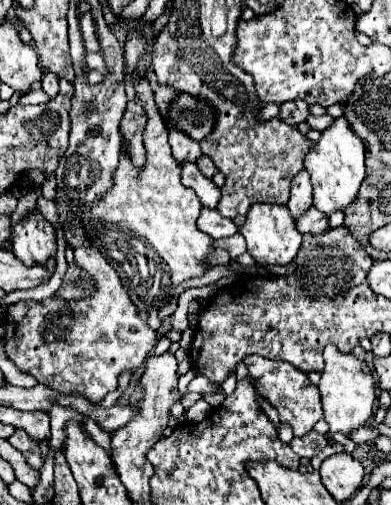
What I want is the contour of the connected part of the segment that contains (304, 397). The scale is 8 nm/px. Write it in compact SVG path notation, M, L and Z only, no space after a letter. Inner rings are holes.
M246 356L244 364L248 366L250 376L258 384L258 394L266 398L280 414L280 422L286 422L292 426L294 436L304 436L308 434L314 424L322 418L322 404L320 404L320 392L318 388L308 380L304 372L294 368L288 362L274 362L262 356Z

